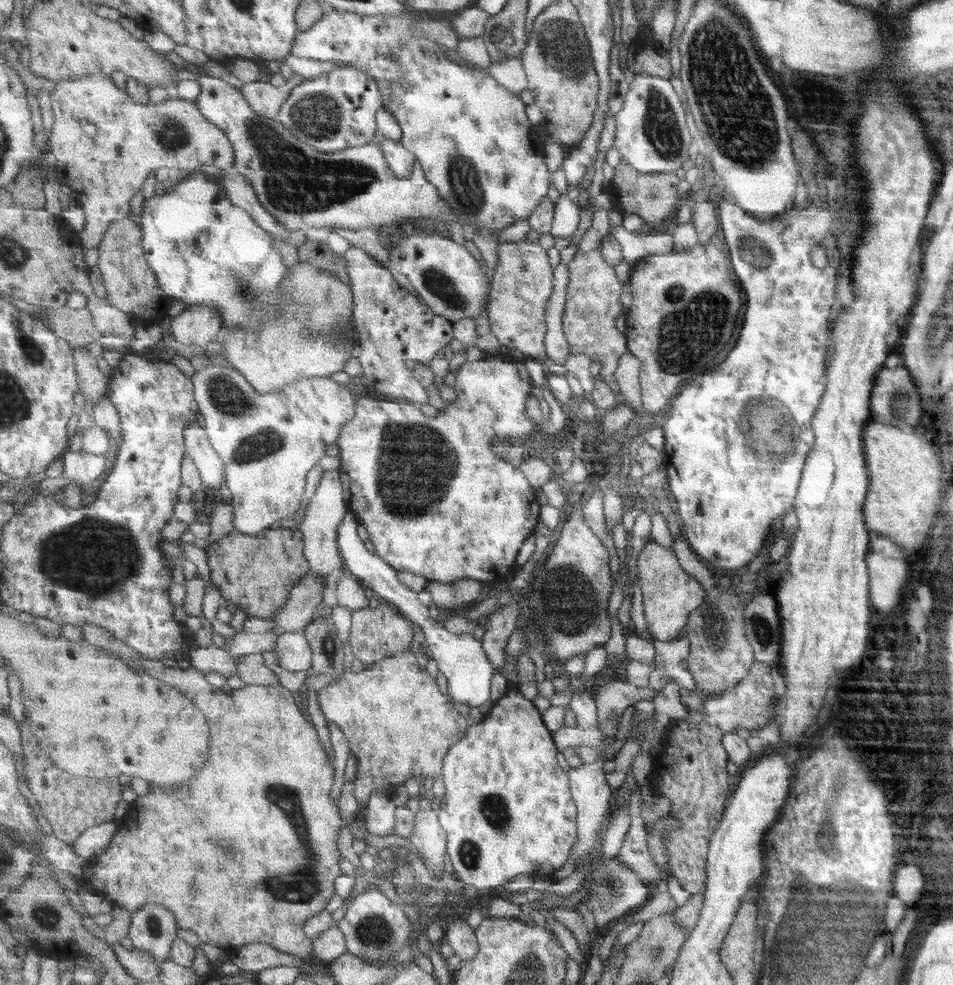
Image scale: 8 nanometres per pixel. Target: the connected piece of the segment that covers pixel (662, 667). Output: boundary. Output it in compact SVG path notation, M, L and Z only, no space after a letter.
M683 635L676 640L668 642L655 640L654 643L658 651L658 658L655 661L657 662L655 670L650 673L650 686L662 692L670 682L675 680L683 688L698 694L702 692L692 671L684 668L684 662L691 656L692 643L689 637Z

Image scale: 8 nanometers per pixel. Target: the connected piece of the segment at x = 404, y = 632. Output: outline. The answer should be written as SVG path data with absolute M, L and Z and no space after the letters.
M383 602L377 608L362 608L352 613L350 646L354 656L366 666L374 666L389 656L404 653L412 648L418 627L391 604Z

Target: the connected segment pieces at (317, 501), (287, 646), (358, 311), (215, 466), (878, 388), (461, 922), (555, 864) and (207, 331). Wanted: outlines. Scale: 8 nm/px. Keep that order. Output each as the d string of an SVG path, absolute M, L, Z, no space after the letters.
M332 470L324 472L320 486L317 493L312 498L307 513L305 514L305 521L300 526L300 530L304 532L304 542L307 551L308 562L312 566L312 572L316 576L322 578L325 587L330 586L330 574L334 571L347 572L346 562L342 551L340 551L340 526L344 524L346 516L351 513L350 504L346 501L345 486L343 483L343 476L341 471Z
M304 632L285 633L278 636L278 647L274 650L280 665L291 672L313 669L314 654Z
M350 245L344 257L355 293L353 320L362 344L358 358L368 378L366 386L377 396L406 399L416 407L430 404L430 391L416 379L406 360L431 363L454 340L454 322L414 296L366 250Z
M191 424L186 432L187 452L201 470L205 489L222 488L227 480L227 466L212 444L206 427Z
M902 366L893 369L882 367L874 377L869 407L871 420L891 424L904 432L914 432L914 424L918 424L922 410L920 410L920 396L914 390L908 370Z
M466 916L449 925L446 939L462 961L476 958L480 952L477 929L469 923Z
M514 684L514 687L494 703L494 707L481 722L471 725L467 735L459 739L459 742L451 748L447 756L444 773L447 793L444 802L442 802L442 809L439 811L440 818L449 834L449 856L454 868L464 883L472 884L477 888L477 899L492 898L501 888L504 888L506 884L520 874L526 873L539 875L539 877L550 877L556 870L560 870L562 866L566 866L570 862L572 848L574 848L574 844L577 843L579 838L578 806L576 806L574 796L572 796L568 771L566 772L558 762L558 750L560 748L556 744L553 733L544 722L543 714L536 708L536 704L523 693L520 684Z
M190 305L175 317L173 337L182 345L210 345L217 342L225 326L224 319L212 305Z

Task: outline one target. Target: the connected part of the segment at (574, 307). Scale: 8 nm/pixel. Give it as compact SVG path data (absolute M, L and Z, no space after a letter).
M600 245L588 253L576 253L568 263L571 270L567 311L565 314L565 333L570 341L573 354L587 354L594 360L602 361L600 377L608 381L620 393L621 386L616 378L621 359L630 351L627 333L620 332L618 318L626 314L622 305L624 283L618 278L618 271L604 256Z

